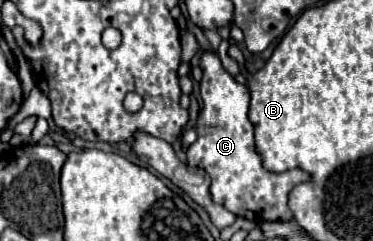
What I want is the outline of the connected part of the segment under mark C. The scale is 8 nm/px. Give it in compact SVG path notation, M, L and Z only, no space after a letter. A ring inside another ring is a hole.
M204 52L200 60L204 72L200 82L202 110L196 120L196 142L188 148L188 166L204 168L210 176L210 194L212 202L228 208L232 214L252 220L252 222L276 222L292 220L288 208L290 190L308 180L304 170L288 172L268 172L262 166L262 158L256 152L254 124L248 118L250 110L250 92L244 84L238 84L220 64L220 58L214 52Z

